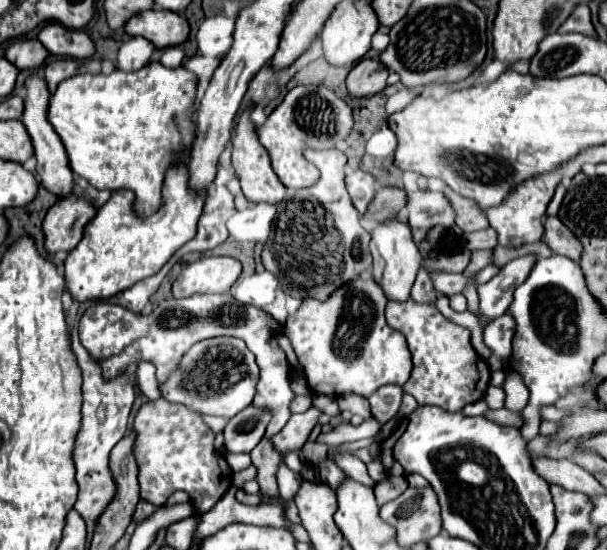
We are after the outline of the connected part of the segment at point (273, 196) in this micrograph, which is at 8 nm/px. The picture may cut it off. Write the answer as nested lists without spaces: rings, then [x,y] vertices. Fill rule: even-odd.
[[[253,107],[245,109],[241,113],[241,117],[237,119],[237,125],[235,125],[235,133],[233,133],[233,149],[231,149],[231,159],[233,159],[233,167],[235,167],[235,173],[237,177],[241,179],[241,189],[245,193],[245,197],[249,201],[255,201],[255,203],[261,203],[261,201],[267,201],[267,203],[279,203],[285,199],[285,185],[281,185],[279,177],[275,175],[275,171],[271,169],[271,161],[269,161],[269,153],[267,149],[259,143],[257,139],[257,131],[255,131],[255,125],[251,121],[251,113],[253,113]]]

